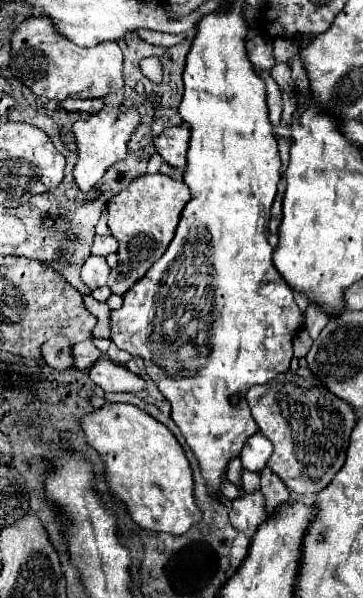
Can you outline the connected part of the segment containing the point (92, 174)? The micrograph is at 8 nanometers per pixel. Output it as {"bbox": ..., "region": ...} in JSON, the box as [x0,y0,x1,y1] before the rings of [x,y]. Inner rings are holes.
{"bbox":[73,106,139,192],"region":[[[103,106],[101,112],[73,124],[73,136],[77,142],[77,164],[73,176],[81,192],[89,192],[115,162],[125,158],[127,142],[137,126],[139,126],[137,108],[127,108],[123,112],[121,106]]]}

